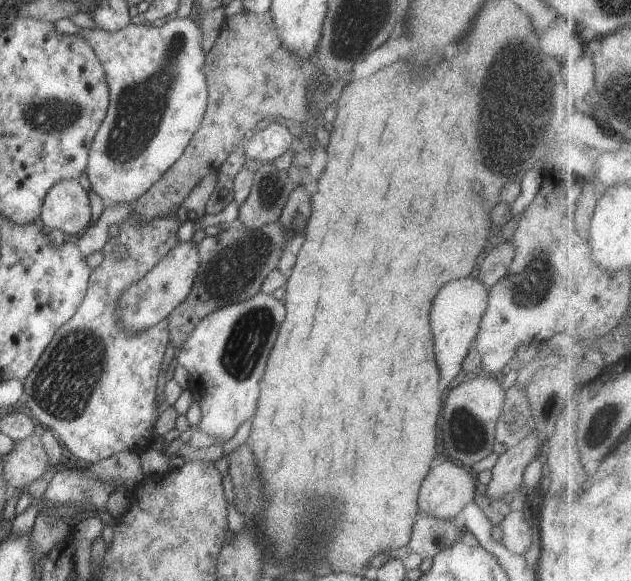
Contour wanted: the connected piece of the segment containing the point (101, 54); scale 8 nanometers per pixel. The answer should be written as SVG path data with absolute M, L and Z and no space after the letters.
M173 16L168 18L168 21L162 25L134 25L130 22L125 28L113 32L101 29L81 28L79 29L79 32L76 32L75 36L87 42L93 49L93 52L97 55L97 58L101 61L106 72L110 92L110 103L105 118L103 119L97 134L94 136L92 145L89 149L85 170L87 176L85 184L99 194L104 202L131 203L132 200L137 200L153 185L157 184L157 182L163 178L165 171L169 170L169 167L172 167L174 163L178 161L178 158L181 158L181 155L185 152L186 146L190 144L194 132L201 126L201 121L204 119L204 114L208 107L208 86L203 70L205 60L205 53L201 47L203 31L201 31L199 25L195 23L194 17L178 18L177 16Z

